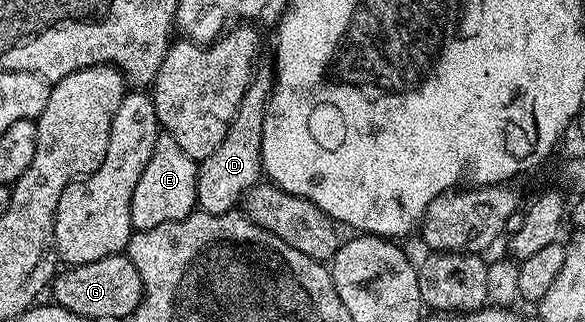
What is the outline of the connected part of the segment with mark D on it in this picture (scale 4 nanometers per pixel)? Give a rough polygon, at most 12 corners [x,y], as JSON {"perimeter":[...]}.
{"perimeter":[[255,71],[226,132],[196,171],[196,204],[230,214],[262,178],[274,85]]}

